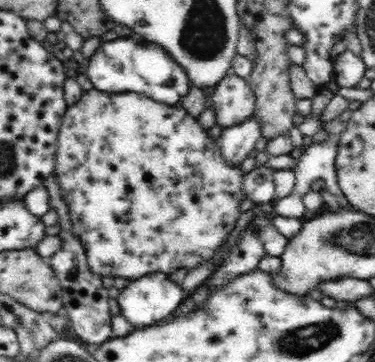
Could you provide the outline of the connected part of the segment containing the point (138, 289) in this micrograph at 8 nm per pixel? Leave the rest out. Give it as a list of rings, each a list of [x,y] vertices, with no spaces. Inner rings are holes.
[[[154,271],[152,274],[144,275],[144,277],[130,282],[117,297],[121,314],[140,328],[154,325],[154,323],[159,323],[174,315],[179,309],[179,305],[191,298],[195,290],[184,289],[180,284],[171,280],[169,276]]]

